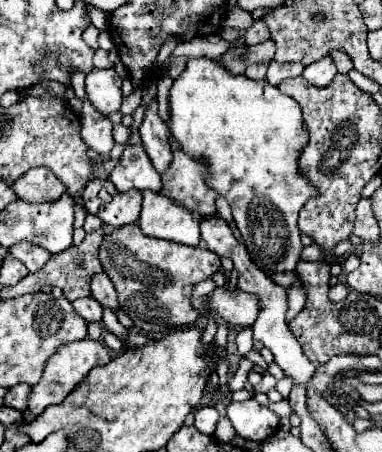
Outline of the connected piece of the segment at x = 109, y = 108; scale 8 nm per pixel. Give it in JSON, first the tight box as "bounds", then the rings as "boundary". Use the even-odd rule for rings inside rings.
{"bounds":[86,68,122,116],"boundary":[[[94,68],[86,76],[86,98],[100,112],[110,116],[120,110],[122,102],[122,78],[114,68]]]}

